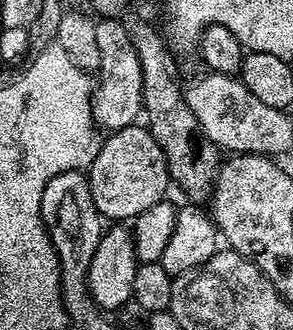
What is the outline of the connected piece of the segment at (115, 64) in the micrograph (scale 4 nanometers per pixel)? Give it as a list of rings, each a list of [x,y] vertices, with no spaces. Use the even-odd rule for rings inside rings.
[[[114,18],[97,21],[98,53],[102,56],[92,91],[92,118],[97,127],[111,132],[133,125],[141,117],[144,105],[142,68],[138,52],[128,35],[127,25]],[[137,117],[137,118],[136,118]],[[105,126],[105,127],[104,127]]]

